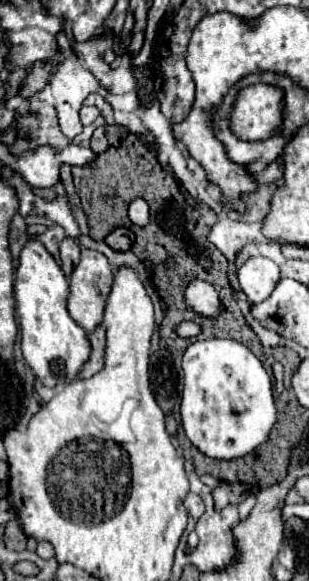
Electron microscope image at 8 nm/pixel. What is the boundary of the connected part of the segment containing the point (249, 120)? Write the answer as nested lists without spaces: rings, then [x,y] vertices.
[[[263,83],[241,89],[231,109],[233,133],[249,141],[271,137],[281,125],[281,97],[277,87]]]

